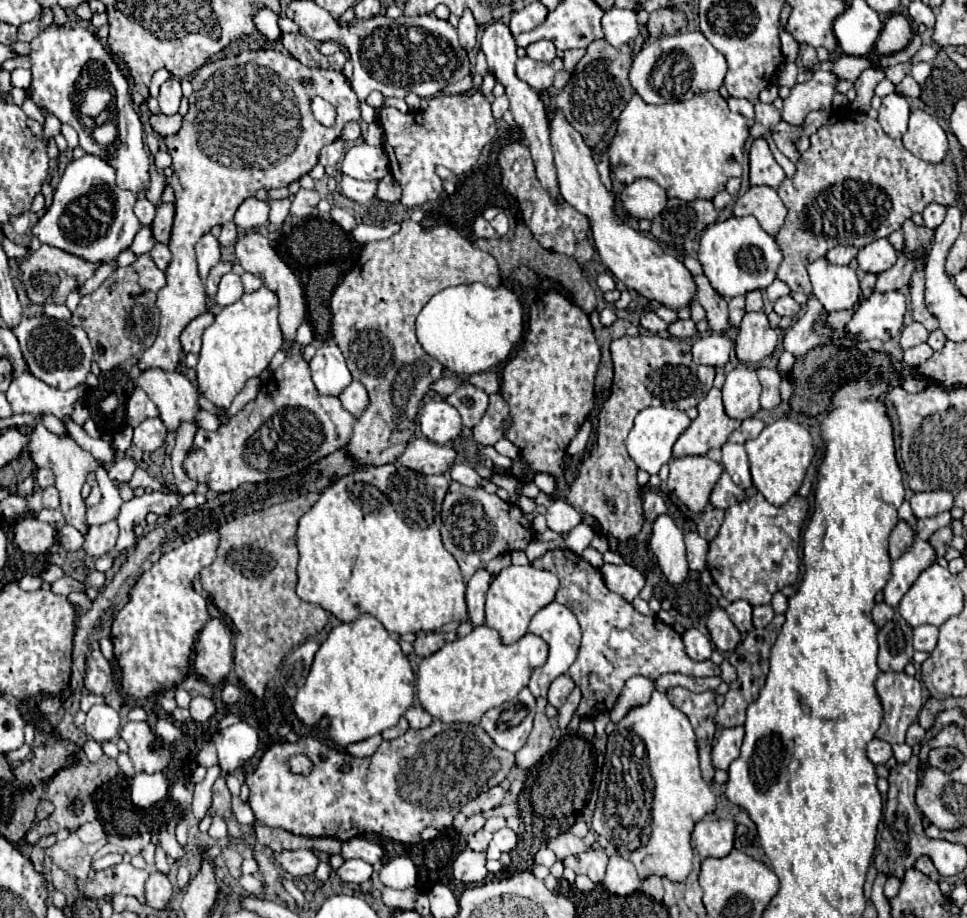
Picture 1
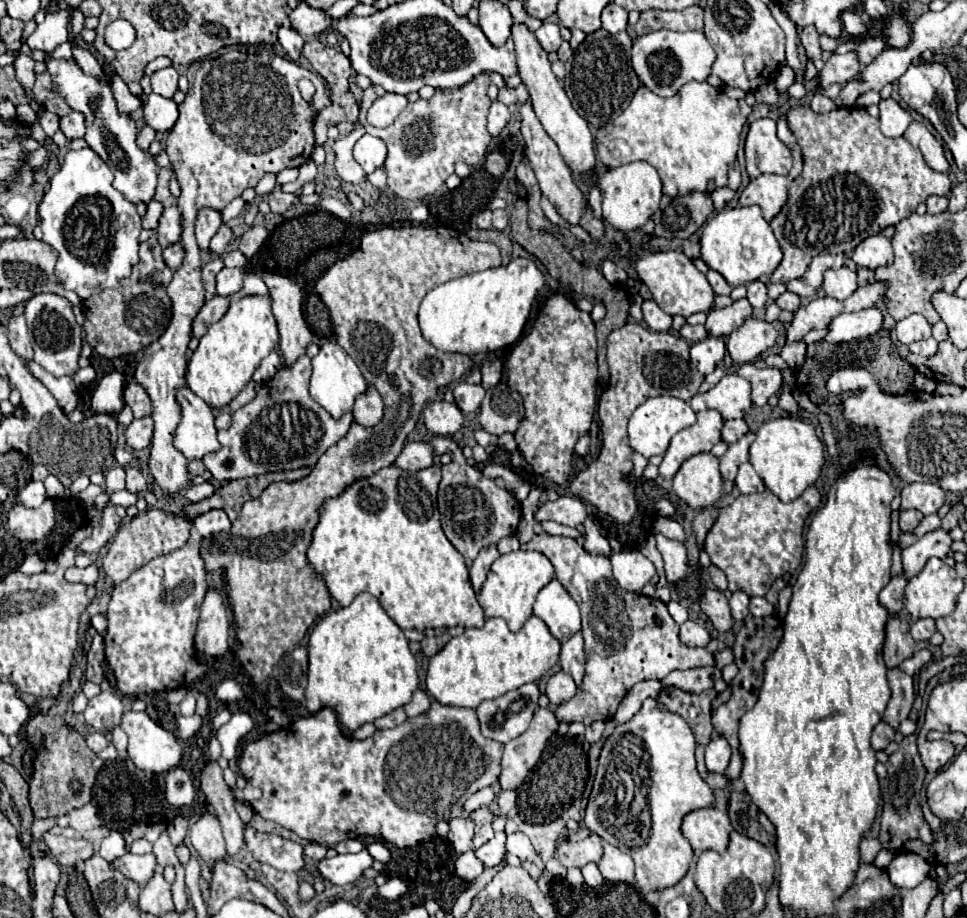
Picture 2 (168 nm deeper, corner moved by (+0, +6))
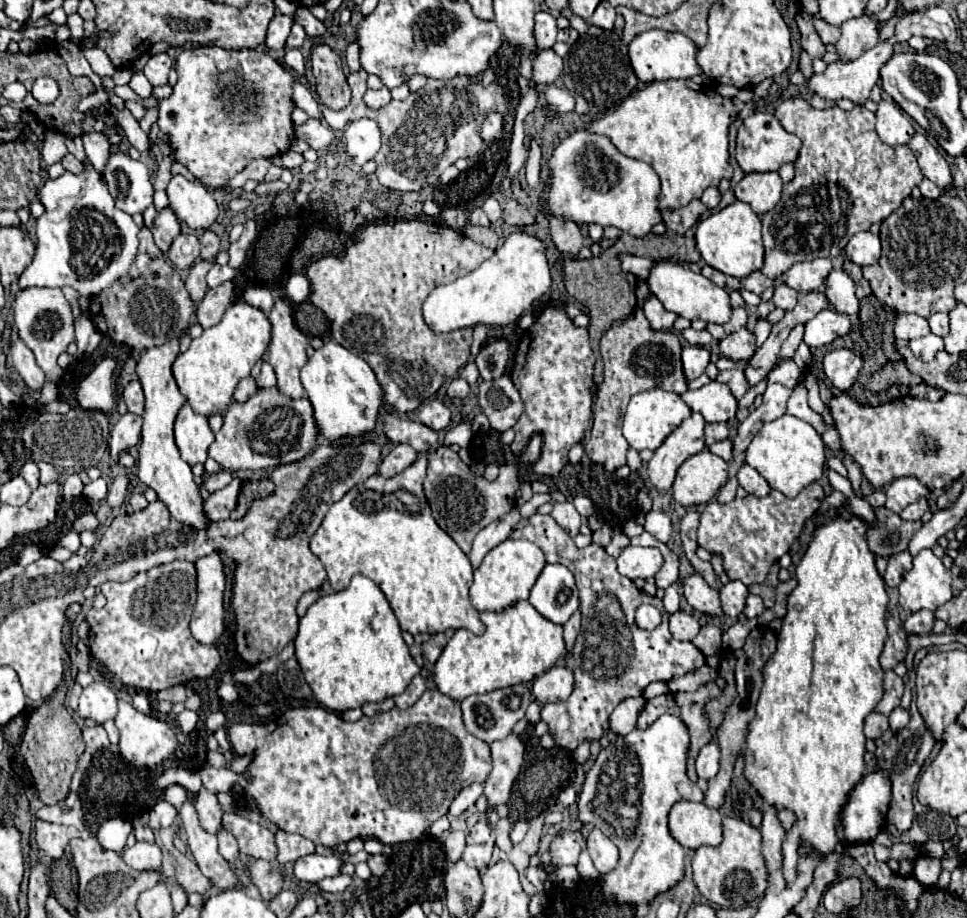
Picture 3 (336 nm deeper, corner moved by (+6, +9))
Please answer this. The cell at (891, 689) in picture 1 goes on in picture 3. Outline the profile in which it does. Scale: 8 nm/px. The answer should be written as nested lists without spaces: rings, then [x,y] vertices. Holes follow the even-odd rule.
[[[886,671],[884,673],[884,697],[878,701],[876,711],[890,715],[890,711],[900,705],[902,693],[904,693],[902,677],[898,677],[894,671]]]

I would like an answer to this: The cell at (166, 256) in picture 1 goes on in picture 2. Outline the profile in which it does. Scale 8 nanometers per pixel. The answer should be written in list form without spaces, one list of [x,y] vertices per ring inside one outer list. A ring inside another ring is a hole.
[[[176,242],[176,244],[168,246],[168,248],[164,248],[164,250],[162,250],[162,256],[164,256],[164,262],[168,264],[168,268],[176,270],[176,268],[180,266],[182,258],[184,258],[184,248],[182,248],[180,242]]]

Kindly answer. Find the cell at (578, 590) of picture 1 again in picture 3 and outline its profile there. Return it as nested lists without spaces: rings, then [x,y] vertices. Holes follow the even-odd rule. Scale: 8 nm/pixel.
[[[534,513],[530,517],[530,523],[526,527],[514,529],[510,537],[512,539],[528,539],[544,551],[548,563],[566,565],[574,573],[576,585],[580,589],[582,629],[574,641],[574,647],[568,653],[568,661],[566,661],[568,669],[572,669],[572,673],[576,677],[574,691],[566,701],[542,707],[542,721],[548,723],[548,729],[550,729],[558,747],[562,747],[566,751],[574,751],[582,741],[600,739],[602,735],[608,733],[608,719],[618,703],[622,703],[628,697],[640,697],[644,693],[644,689],[654,681],[670,681],[674,677],[682,677],[690,671],[696,671],[698,667],[702,667],[706,663],[704,655],[690,641],[676,641],[670,635],[670,631],[668,631],[670,615],[662,607],[662,601],[658,597],[648,597],[644,591],[638,591],[638,587],[628,577],[620,575],[616,569],[616,559],[610,557],[600,545],[590,543],[586,549],[578,549],[574,545],[572,537],[550,515],[540,515],[540,513]],[[642,603],[650,603],[656,609],[660,609],[660,613],[662,613],[662,623],[654,631],[642,631],[634,621],[634,611]]]

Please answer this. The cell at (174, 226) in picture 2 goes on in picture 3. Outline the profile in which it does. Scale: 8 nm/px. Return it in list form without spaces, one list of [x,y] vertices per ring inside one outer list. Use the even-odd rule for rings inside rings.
[[[170,207],[158,211],[158,215],[154,219],[154,225],[152,225],[152,235],[154,235],[154,241],[160,247],[160,251],[166,255],[172,241],[180,235],[178,217],[174,215],[174,211]]]

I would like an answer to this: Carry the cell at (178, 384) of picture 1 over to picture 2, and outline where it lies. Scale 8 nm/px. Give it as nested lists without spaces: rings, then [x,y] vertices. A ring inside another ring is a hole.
[[[188,386],[176,390],[176,402],[180,404],[182,418],[174,434],[174,448],[180,450],[188,460],[216,452],[220,442],[216,440],[214,410]]]

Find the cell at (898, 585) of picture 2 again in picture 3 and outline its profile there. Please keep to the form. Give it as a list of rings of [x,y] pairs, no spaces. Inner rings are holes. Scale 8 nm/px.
[[[902,551],[894,557],[888,559],[888,569],[886,569],[886,575],[884,575],[884,583],[888,587],[898,587],[904,573],[908,573],[912,569],[912,555],[908,551]]]

